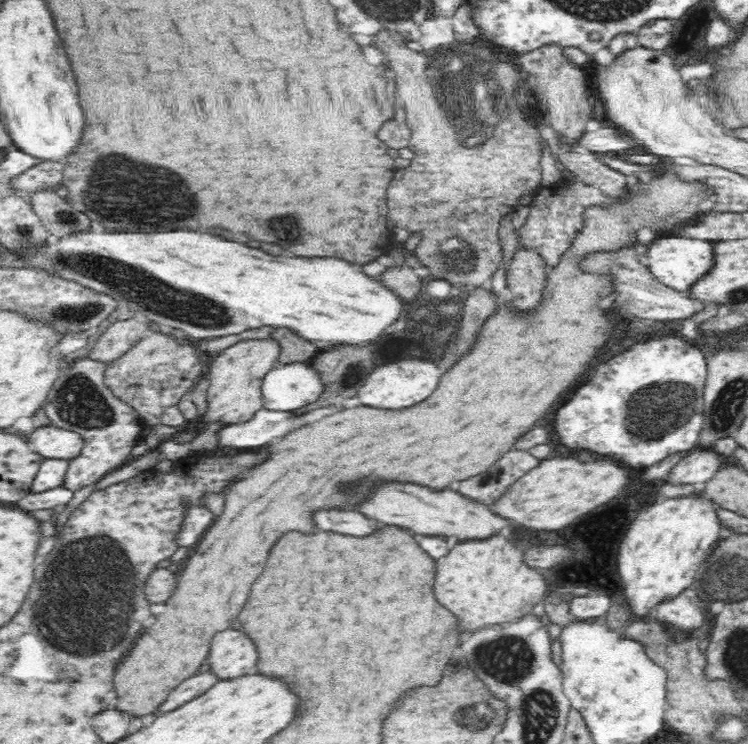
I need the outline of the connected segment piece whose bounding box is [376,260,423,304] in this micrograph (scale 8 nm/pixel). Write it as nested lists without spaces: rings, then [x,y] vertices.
[[[406,260],[402,261],[402,264],[386,268],[376,278],[378,278],[377,282],[386,286],[390,292],[394,292],[404,304],[414,300],[416,294],[422,290],[423,278],[414,272],[414,268],[407,265]]]

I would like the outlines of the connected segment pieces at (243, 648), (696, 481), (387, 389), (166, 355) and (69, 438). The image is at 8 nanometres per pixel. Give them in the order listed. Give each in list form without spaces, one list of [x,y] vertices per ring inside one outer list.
[[[222,630],[212,640],[208,662],[218,678],[234,678],[258,670],[258,652],[248,634]]]
[[[694,448],[676,466],[672,467],[669,476],[665,480],[670,481],[670,483],[684,483],[701,487],[725,463],[727,463],[725,457],[716,453],[714,448]]]
[[[402,358],[398,362],[376,366],[364,380],[364,386],[358,390],[362,404],[376,408],[404,408],[424,400],[440,380],[440,370],[434,362],[424,358]]]
[[[151,333],[132,345],[122,356],[107,363],[104,383],[116,395],[140,413],[147,427],[161,423],[161,414],[193,391],[202,377],[202,364],[196,349],[178,344],[173,335]]]
[[[54,424],[33,427],[25,437],[34,445],[35,451],[47,458],[74,458],[83,446],[81,436],[74,431]]]

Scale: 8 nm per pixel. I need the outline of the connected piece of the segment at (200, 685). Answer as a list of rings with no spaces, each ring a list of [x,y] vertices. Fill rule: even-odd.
[[[210,670],[200,672],[200,674],[192,676],[192,678],[186,678],[178,688],[172,690],[172,694],[168,696],[168,700],[159,706],[155,715],[174,710],[176,706],[180,706],[184,704],[184,702],[196,698],[196,694],[200,694],[200,692],[203,693],[206,689],[209,689],[210,686],[216,684],[216,682],[218,682],[218,678],[216,678],[216,674],[210,672]]]

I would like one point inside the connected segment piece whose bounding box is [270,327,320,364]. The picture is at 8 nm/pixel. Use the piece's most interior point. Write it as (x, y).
(293, 347)

